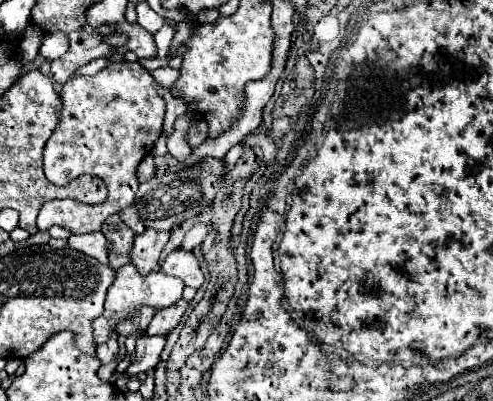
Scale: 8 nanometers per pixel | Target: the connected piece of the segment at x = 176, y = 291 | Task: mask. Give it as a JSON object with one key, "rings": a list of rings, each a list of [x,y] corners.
{"rings":[[[133,263],[119,267],[115,271],[113,285],[107,291],[105,313],[101,317],[97,317],[97,321],[93,321],[95,343],[107,341],[111,327],[115,327],[119,321],[123,321],[127,317],[133,317],[143,305],[149,305],[153,309],[163,309],[163,307],[173,305],[183,295],[183,289],[185,289],[185,283],[181,279],[171,277],[171,275],[165,275],[163,271],[151,271],[149,275],[141,275]]]}

